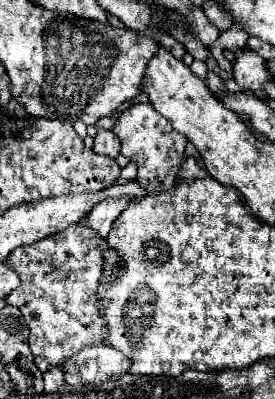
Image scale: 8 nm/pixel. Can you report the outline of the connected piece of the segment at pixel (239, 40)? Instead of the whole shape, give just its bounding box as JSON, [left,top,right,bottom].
[209,24,249,72]

